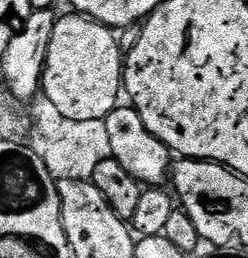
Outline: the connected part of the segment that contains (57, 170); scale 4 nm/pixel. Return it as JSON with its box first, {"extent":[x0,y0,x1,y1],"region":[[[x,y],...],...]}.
{"extent":[31,93,111,182],"region":[[[42,93],[34,96],[31,106],[36,114],[33,147],[49,169],[51,176],[56,179],[56,182],[61,180],[89,181],[97,165],[111,156],[109,131],[105,128],[104,120],[71,119],[68,115],[61,115],[53,101]]]}

